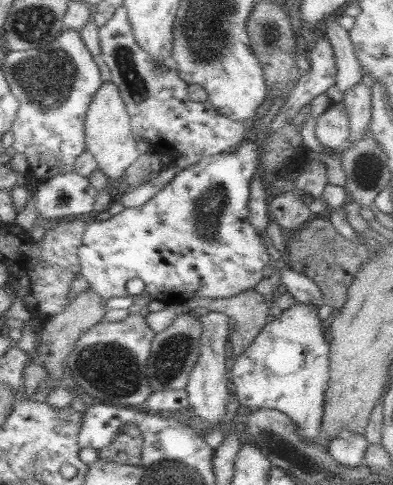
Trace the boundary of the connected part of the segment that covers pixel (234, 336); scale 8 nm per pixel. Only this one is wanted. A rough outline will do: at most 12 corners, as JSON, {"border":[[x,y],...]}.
{"border":[[255,289],[227,299],[196,297],[208,308],[234,320],[228,359],[242,354],[266,324],[270,304]]}

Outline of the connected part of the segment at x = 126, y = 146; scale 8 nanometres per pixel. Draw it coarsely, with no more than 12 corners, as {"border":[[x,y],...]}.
{"border":[[103,81],[89,104],[87,149],[120,185],[136,148],[119,88]]}

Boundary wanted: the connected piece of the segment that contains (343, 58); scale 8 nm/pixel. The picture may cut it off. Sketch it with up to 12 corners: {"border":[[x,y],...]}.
{"border":[[338,17],[321,34],[332,46],[335,85],[345,93],[362,81],[363,68]]}

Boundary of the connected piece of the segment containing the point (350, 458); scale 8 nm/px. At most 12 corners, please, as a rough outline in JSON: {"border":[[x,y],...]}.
{"border":[[342,429],[327,452],[347,467],[363,464],[365,436]]}

